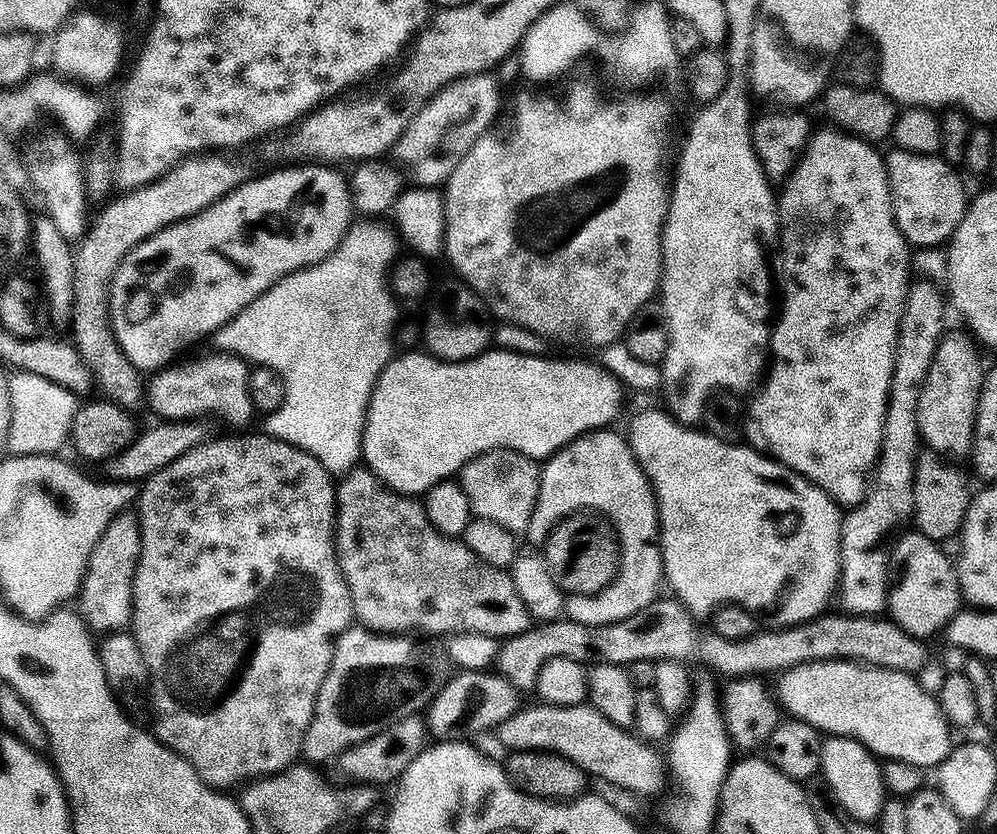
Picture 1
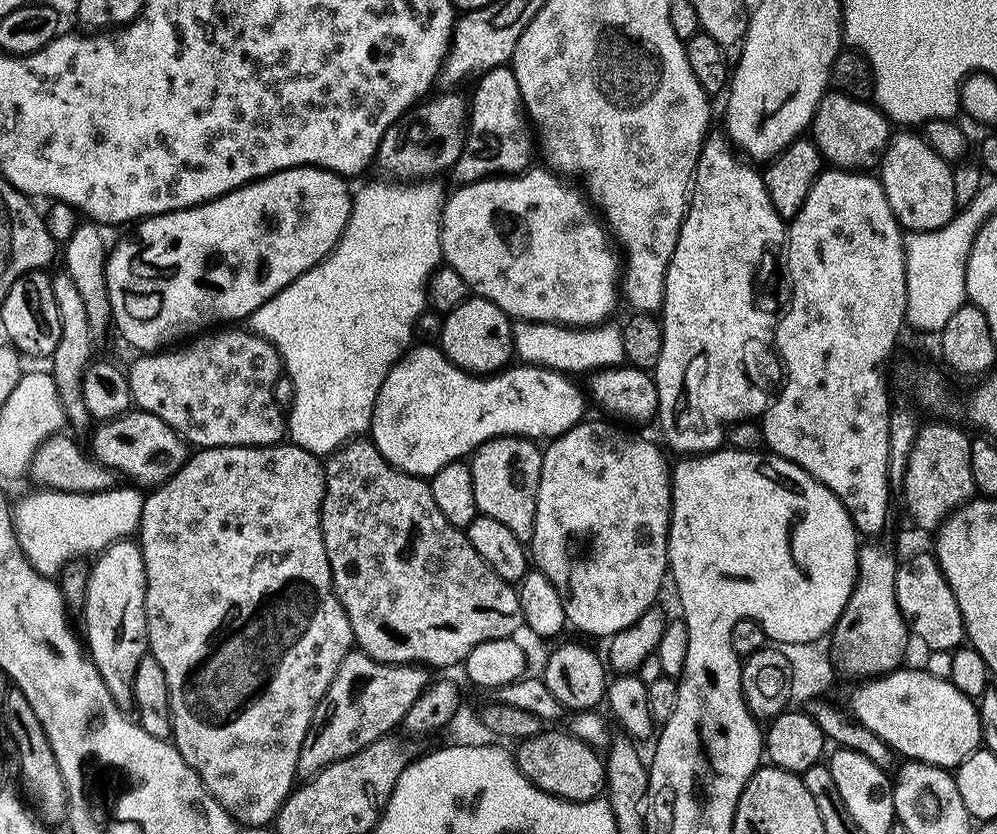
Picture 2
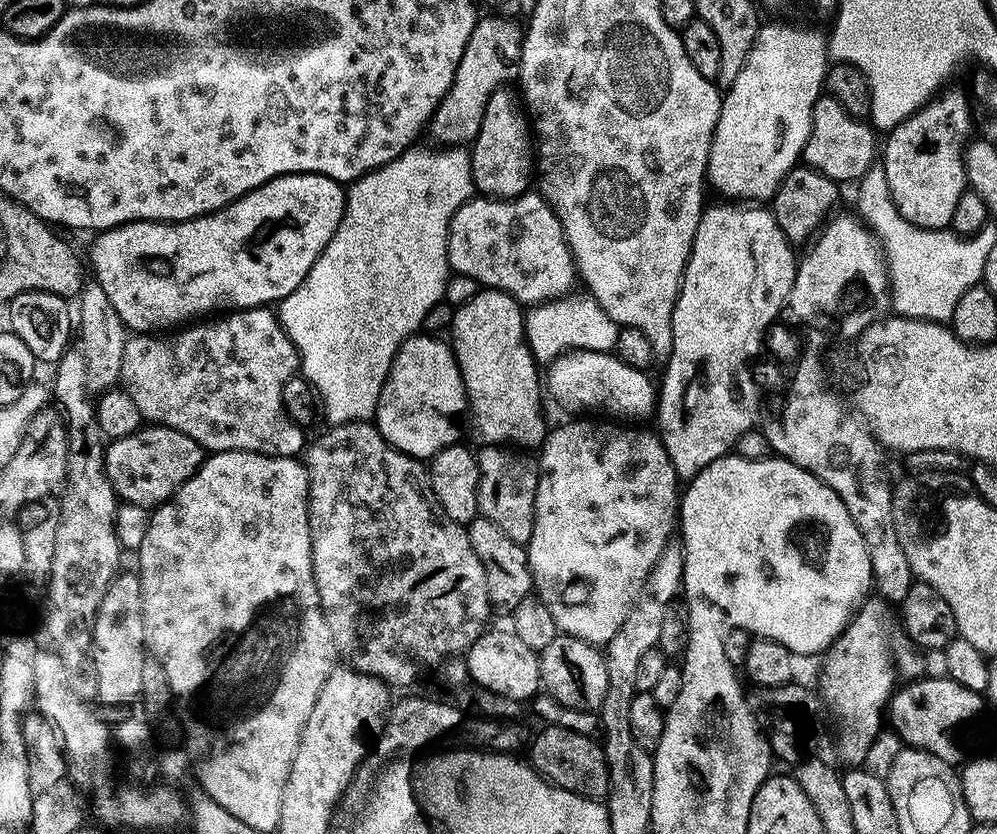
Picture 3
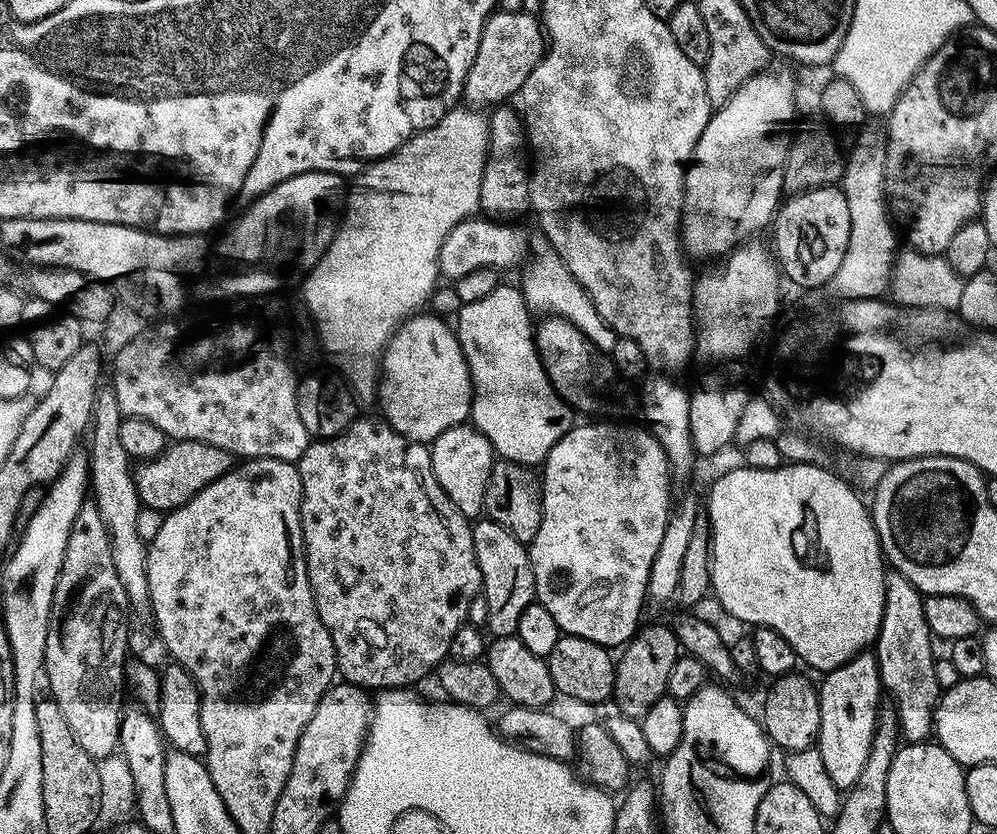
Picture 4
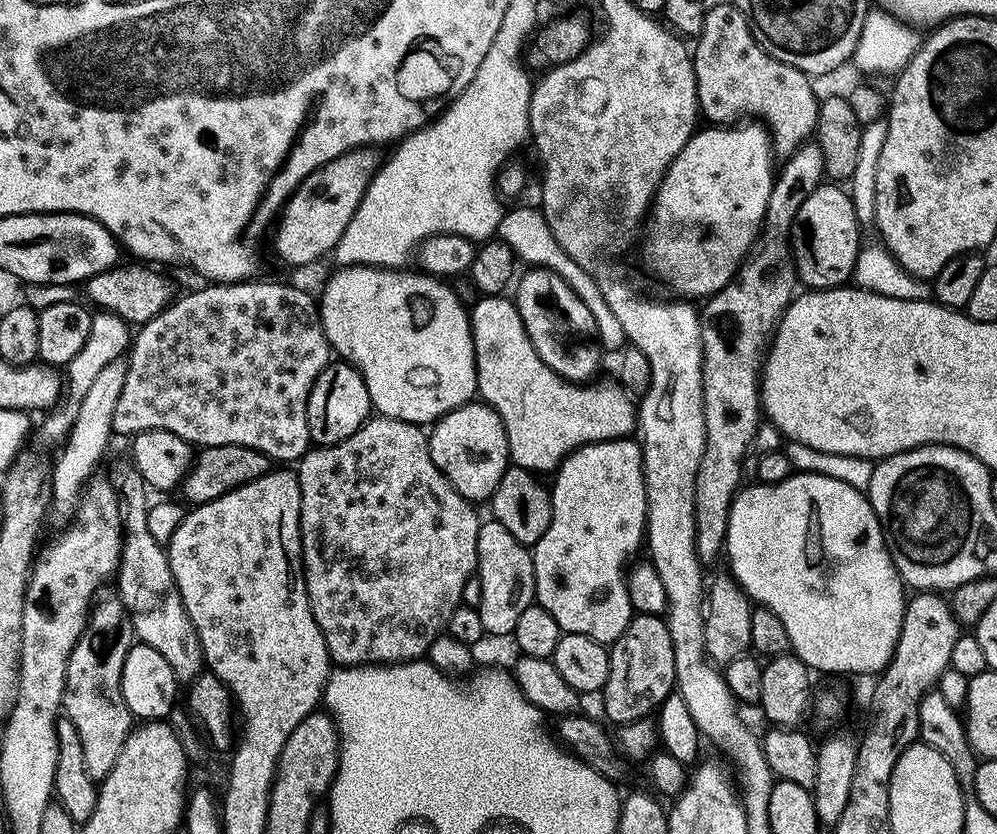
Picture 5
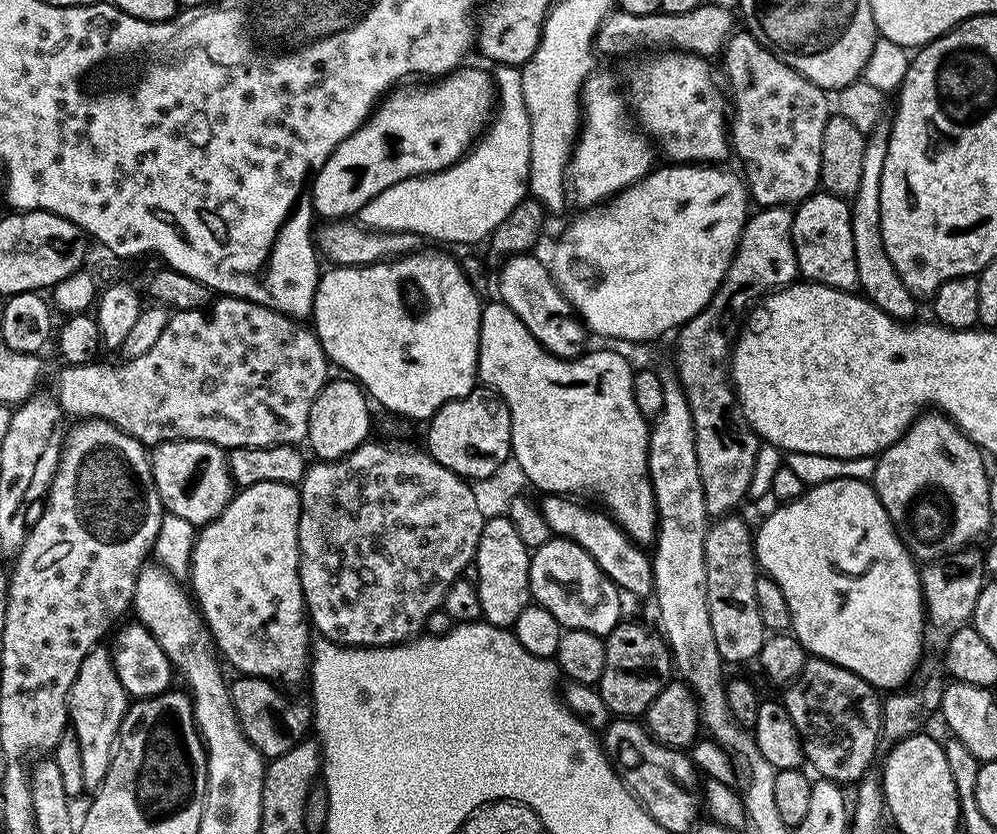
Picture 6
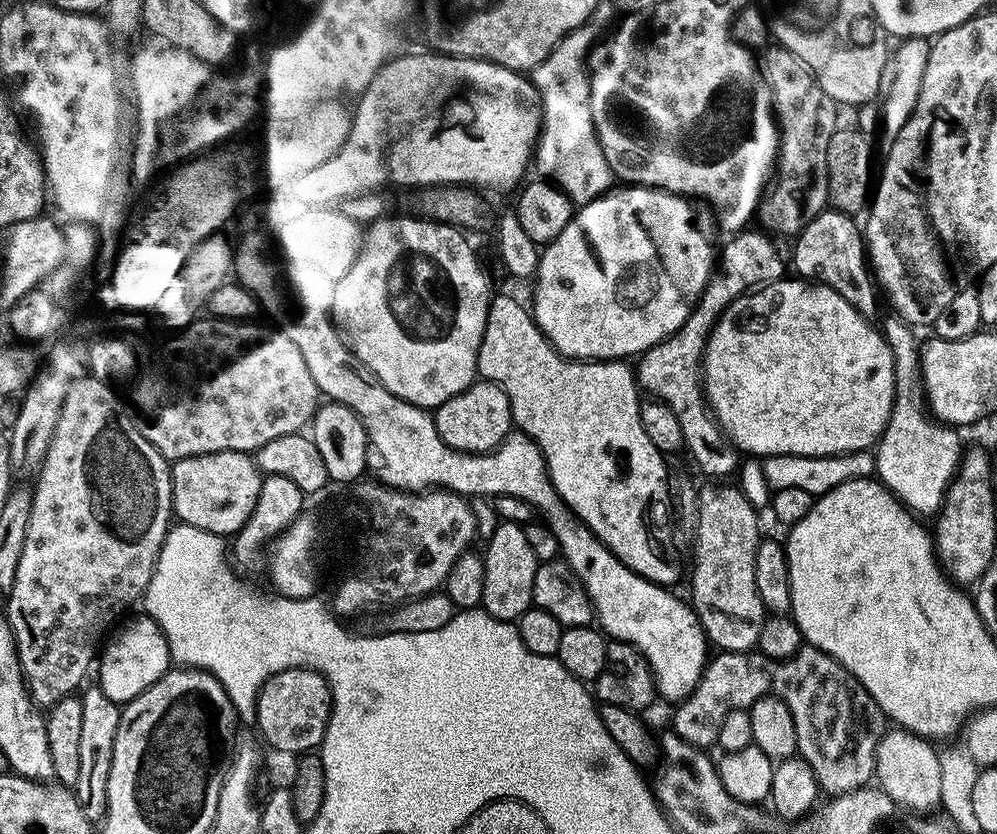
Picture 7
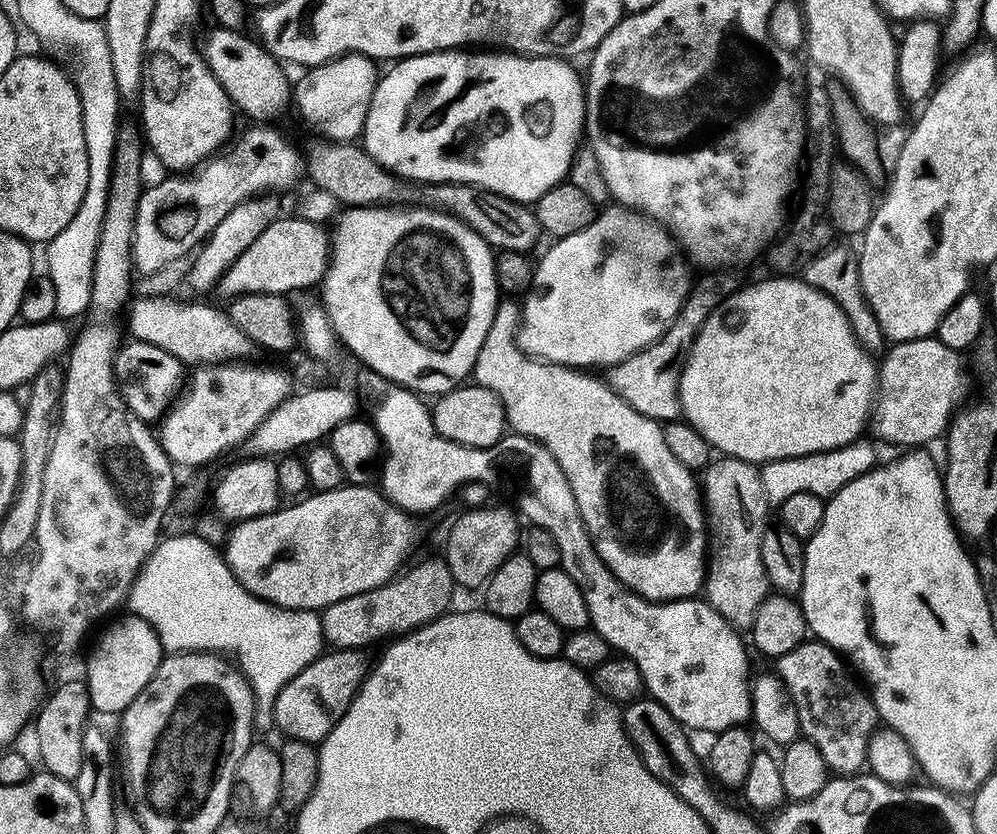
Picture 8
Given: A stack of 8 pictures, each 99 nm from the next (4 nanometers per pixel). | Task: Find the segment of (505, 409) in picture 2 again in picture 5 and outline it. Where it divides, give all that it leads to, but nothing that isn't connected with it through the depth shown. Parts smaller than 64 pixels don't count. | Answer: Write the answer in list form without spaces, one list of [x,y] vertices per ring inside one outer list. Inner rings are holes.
[[[349,265],[343,270],[336,270],[328,282],[328,289],[318,296],[318,311],[320,324],[324,327],[324,337],[328,340],[331,351],[336,352],[337,357],[343,358],[352,367],[357,368],[366,382],[366,390],[372,399],[372,407],[381,416],[389,416],[395,420],[405,420],[411,424],[421,426],[431,425],[433,422],[445,416],[447,412],[469,403],[477,395],[476,386],[476,351],[472,345],[472,325],[469,313],[461,301],[457,298],[451,285],[440,281],[424,272],[414,274],[409,270],[379,269],[371,265]]]

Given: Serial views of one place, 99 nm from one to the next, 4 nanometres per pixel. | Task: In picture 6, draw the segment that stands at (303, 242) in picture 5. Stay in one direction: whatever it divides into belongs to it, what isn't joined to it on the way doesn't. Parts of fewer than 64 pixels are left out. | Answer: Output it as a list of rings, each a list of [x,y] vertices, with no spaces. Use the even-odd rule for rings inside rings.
[[[461,66],[435,82],[424,82],[421,88],[397,87],[380,101],[367,122],[350,138],[346,138],[330,154],[322,167],[316,169],[310,181],[312,210],[325,221],[355,217],[382,190],[411,176],[425,176],[427,172],[441,172],[457,164],[473,144],[480,139],[494,115],[494,80],[480,68]]]

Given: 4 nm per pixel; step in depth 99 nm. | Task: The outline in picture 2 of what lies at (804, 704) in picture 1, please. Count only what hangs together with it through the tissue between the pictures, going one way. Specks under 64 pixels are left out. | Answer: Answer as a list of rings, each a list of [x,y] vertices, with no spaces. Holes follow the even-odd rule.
[[[901,666],[883,676],[865,679],[852,692],[850,712],[856,721],[889,745],[893,752],[908,760],[921,760],[939,768],[955,770],[960,763],[977,748],[981,747],[980,716],[973,697],[962,694],[950,679],[934,678],[934,674],[919,667]]]

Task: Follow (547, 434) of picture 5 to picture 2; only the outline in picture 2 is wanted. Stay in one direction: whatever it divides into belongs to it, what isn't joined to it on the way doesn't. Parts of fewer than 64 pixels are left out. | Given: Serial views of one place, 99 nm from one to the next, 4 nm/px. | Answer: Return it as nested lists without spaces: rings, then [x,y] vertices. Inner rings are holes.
[[[469,295],[468,299],[443,317],[438,344],[444,355],[465,372],[491,374],[509,367],[513,359],[512,326],[513,321],[502,310],[498,310],[494,302]]]

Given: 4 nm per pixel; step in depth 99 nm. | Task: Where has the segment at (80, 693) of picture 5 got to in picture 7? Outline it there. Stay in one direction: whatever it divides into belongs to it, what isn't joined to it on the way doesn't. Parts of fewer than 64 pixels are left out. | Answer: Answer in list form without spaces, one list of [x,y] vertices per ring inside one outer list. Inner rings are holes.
[[[98,686],[85,687],[82,704],[82,738],[78,741],[78,778],[74,785],[77,802],[93,817],[103,817],[108,801],[106,786],[110,774],[110,762],[114,754],[114,734],[118,730],[121,705],[115,704]]]

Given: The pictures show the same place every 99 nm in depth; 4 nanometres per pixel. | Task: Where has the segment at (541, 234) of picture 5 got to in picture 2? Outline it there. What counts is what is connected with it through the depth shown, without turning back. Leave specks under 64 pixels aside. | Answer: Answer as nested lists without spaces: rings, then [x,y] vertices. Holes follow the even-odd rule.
[[[518,320],[512,326],[512,351],[520,364],[549,368],[565,374],[591,374],[625,363],[622,334],[612,322],[598,324],[595,328],[568,328],[564,324]]]

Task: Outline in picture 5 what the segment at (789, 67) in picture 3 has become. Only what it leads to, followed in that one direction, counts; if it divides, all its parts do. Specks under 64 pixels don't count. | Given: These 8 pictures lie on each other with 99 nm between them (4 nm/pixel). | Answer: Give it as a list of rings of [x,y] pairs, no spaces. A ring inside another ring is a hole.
[[[744,122],[739,126],[704,126],[693,132],[686,146],[682,146],[678,158],[674,158],[664,175],[664,181],[658,186],[650,209],[650,219],[642,236],[645,266],[662,283],[669,284],[677,297],[707,298],[733,283],[740,265],[760,233],[760,223],[766,214],[766,202],[770,198],[774,179],[772,160],[772,137],[767,127],[760,122]]]

